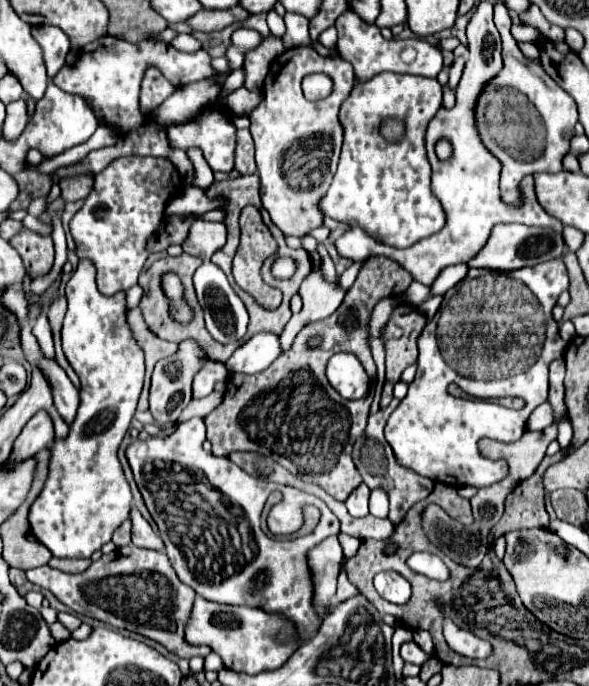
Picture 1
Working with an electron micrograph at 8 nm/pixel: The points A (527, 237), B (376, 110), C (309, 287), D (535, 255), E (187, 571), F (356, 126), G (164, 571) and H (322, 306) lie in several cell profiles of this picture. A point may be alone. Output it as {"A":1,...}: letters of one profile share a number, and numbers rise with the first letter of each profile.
{"A":1,"B":2,"C":3,"D":1,"E":4,"F":2,"G":5,"H":3}

